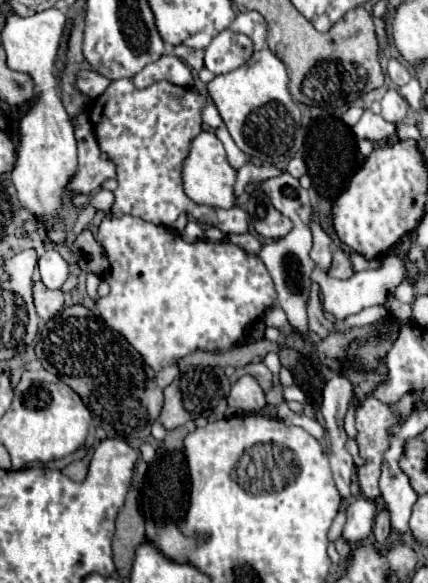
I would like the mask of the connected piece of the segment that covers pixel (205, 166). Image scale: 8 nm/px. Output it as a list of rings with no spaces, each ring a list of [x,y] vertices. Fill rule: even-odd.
[[[200,132],[196,138],[192,138],[188,156],[182,162],[182,184],[184,184],[184,192],[188,194],[188,198],[192,198],[196,204],[232,208],[236,204],[234,180],[236,180],[236,172],[228,164],[224,146],[216,138],[216,134],[214,132]]]

